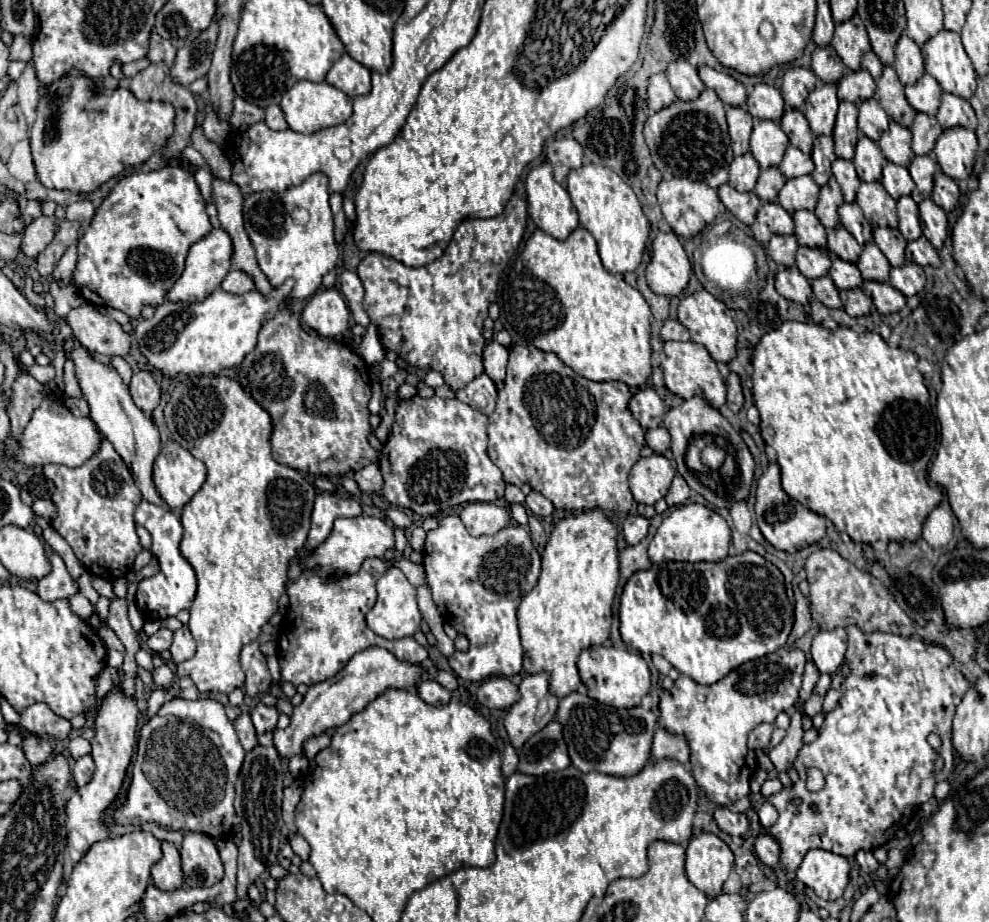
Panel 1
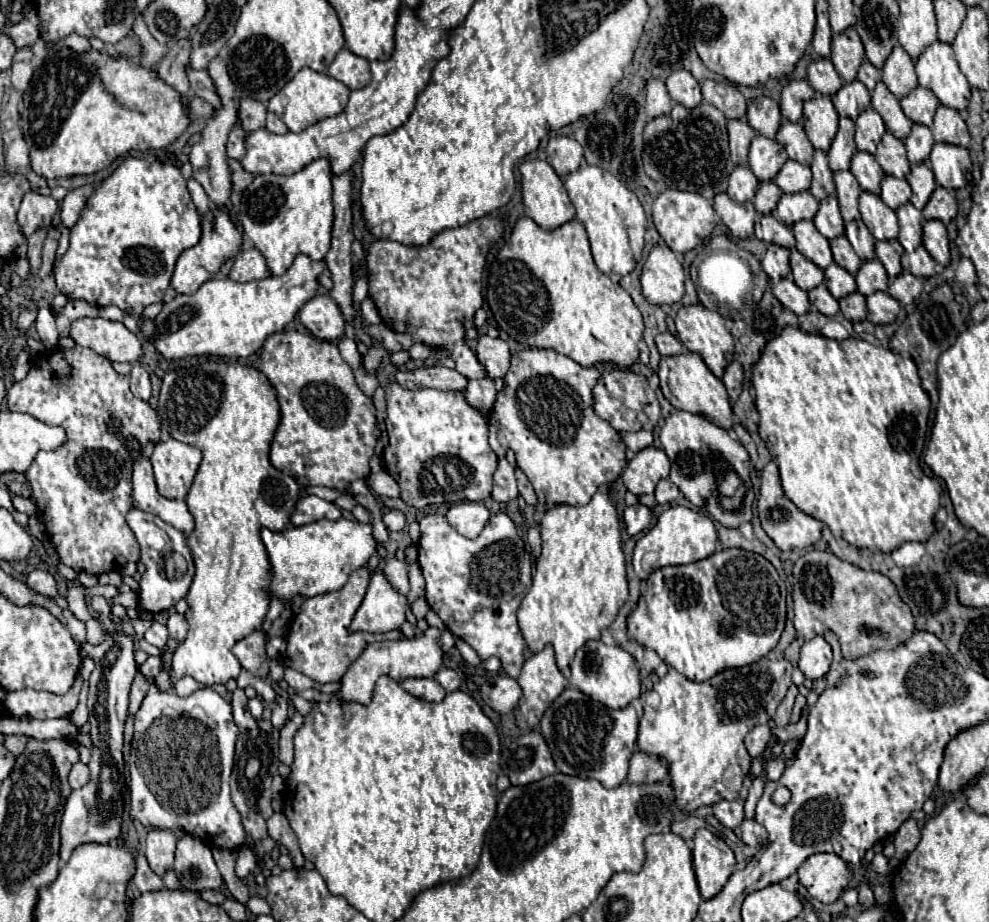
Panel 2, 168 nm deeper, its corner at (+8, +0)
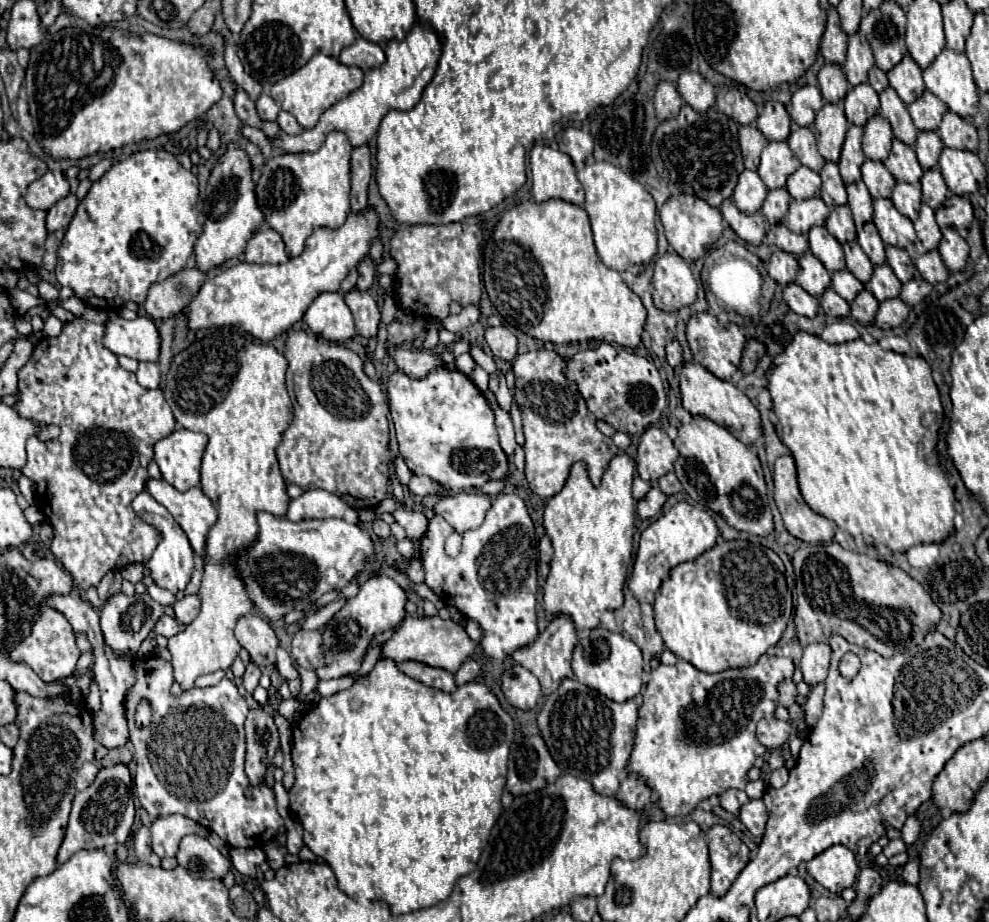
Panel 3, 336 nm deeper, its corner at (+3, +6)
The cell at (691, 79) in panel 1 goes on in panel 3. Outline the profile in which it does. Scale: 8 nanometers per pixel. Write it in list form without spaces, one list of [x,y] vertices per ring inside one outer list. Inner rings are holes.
[[[683,72],[677,82],[677,92],[697,112],[707,112],[715,104],[715,88],[699,72]]]

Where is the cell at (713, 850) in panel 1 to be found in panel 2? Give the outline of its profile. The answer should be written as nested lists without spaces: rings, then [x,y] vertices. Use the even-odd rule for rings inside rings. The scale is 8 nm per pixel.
[[[700,828],[694,836],[694,870],[704,900],[714,898],[734,872],[732,848],[712,834],[708,828]]]

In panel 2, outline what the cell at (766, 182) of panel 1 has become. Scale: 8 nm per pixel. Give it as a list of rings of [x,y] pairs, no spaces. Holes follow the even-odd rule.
[[[762,182],[754,198],[756,212],[762,216],[772,214],[776,210],[776,202],[780,200],[780,196],[782,196],[782,190],[774,182]]]

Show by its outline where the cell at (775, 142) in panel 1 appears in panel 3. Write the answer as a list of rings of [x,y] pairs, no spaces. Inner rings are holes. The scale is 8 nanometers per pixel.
[[[769,142],[761,152],[761,164],[757,172],[765,186],[771,190],[785,186],[787,176],[795,172],[797,166],[799,160],[793,156],[787,142]]]

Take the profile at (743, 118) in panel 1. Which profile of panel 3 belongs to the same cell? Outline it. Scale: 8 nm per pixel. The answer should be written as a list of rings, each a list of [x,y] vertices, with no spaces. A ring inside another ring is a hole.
[[[751,124],[739,126],[739,146],[741,154],[745,158],[745,168],[747,170],[757,170],[759,166],[759,154],[765,148],[767,138]]]

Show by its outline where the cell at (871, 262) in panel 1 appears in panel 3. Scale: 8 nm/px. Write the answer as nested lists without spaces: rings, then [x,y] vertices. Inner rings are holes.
[[[881,264],[873,268],[873,276],[865,284],[865,288],[869,288],[869,292],[873,292],[873,296],[881,302],[881,300],[899,296],[901,282],[897,280],[897,276],[893,276],[893,270],[887,264]]]

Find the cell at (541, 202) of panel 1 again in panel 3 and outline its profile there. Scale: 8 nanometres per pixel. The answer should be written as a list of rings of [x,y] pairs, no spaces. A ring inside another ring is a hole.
[[[533,146],[529,152],[531,172],[533,172],[533,198],[535,202],[545,202],[559,198],[581,206],[585,200],[583,186],[575,176],[575,166],[571,158],[549,146]]]

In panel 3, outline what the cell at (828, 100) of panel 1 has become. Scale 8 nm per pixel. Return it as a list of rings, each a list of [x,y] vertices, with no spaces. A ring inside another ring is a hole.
[[[825,102],[823,108],[817,112],[815,124],[813,124],[817,146],[825,160],[831,160],[831,162],[839,160],[839,152],[841,152],[841,144],[845,140],[847,128],[849,128],[849,122],[845,118],[843,106]]]

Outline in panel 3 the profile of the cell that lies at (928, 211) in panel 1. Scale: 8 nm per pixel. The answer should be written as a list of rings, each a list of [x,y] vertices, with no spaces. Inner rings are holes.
[[[943,226],[941,228],[941,244],[937,246],[945,266],[949,270],[963,270],[965,268],[965,262],[967,262],[967,256],[969,256],[969,246],[965,242],[965,238],[955,230],[955,228],[949,228],[949,226]]]

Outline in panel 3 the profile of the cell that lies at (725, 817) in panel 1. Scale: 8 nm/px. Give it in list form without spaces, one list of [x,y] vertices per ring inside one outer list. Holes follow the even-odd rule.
[[[725,790],[725,792],[719,796],[719,800],[721,800],[721,806],[723,806],[727,812],[731,812],[733,816],[739,816],[739,808],[749,802],[747,794],[741,792],[741,790]]]

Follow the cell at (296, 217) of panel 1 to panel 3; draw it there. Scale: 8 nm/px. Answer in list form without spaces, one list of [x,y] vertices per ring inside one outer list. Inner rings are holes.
[[[331,132],[313,154],[277,154],[265,162],[257,184],[257,204],[271,230],[279,232],[289,258],[303,252],[307,236],[317,228],[337,230],[349,214],[351,144],[343,132]]]

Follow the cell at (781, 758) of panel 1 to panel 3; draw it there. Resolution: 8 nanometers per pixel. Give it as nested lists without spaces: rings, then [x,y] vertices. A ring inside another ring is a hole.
[[[783,680],[779,684],[779,704],[789,708],[791,704],[795,704],[797,698],[797,686],[793,684],[793,680]]]

